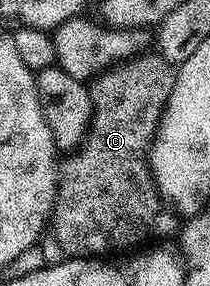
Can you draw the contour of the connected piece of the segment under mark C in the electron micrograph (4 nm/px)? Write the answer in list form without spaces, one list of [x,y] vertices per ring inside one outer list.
[[[142,52],[103,70],[92,79],[89,95],[93,101],[93,120],[89,133],[80,148],[64,155],[59,166],[57,199],[53,205],[51,234],[53,230],[66,255],[74,258],[109,256],[112,250],[125,252],[145,244],[140,242],[148,238],[157,238],[168,230],[178,229],[178,215],[171,212],[165,199],[158,194],[147,157],[147,151],[157,137],[157,125],[161,123],[165,105],[173,91],[174,77],[174,63],[162,54]]]

